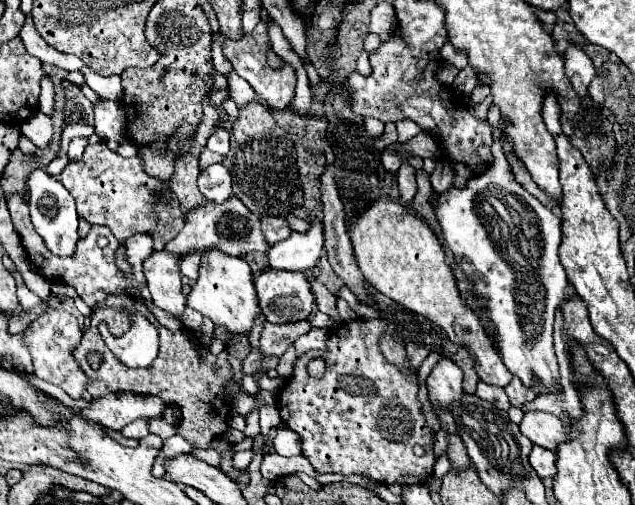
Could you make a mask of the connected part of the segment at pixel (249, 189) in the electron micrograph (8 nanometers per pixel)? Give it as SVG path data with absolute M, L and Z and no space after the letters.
M253 101L239 111L231 133L231 153L223 165L233 175L233 193L243 201L243 205L261 217L267 215L289 215L303 205L303 189L297 171L295 145L287 131L277 127L271 111L261 103Z

